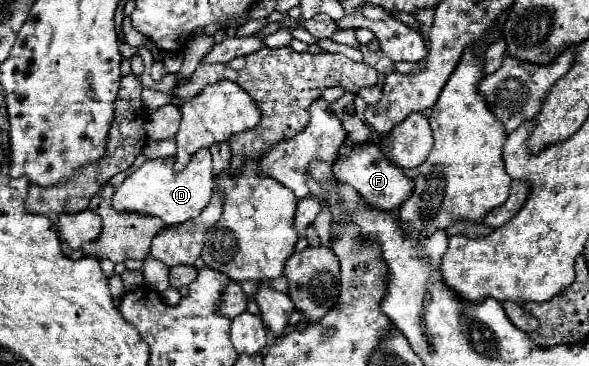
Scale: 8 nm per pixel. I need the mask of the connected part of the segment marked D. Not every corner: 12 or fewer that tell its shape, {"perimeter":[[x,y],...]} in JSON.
{"perimeter":[[147,159],[115,191],[117,211],[177,225],[213,195],[207,171]]}

